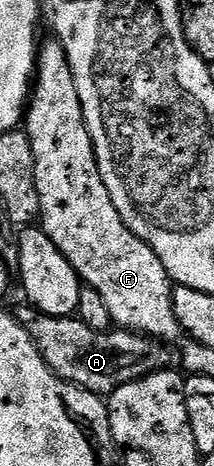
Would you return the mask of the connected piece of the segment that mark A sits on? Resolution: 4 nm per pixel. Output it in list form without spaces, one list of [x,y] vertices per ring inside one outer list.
[[[23,305],[16,311],[16,318],[32,337],[43,361],[58,378],[96,395],[109,396],[120,385],[128,385],[153,371],[165,371],[171,366],[171,348],[149,335],[125,329],[94,331],[77,317],[43,315],[29,305]]]

